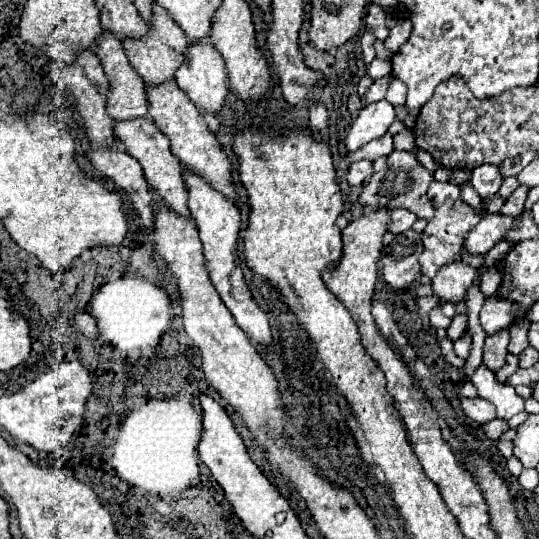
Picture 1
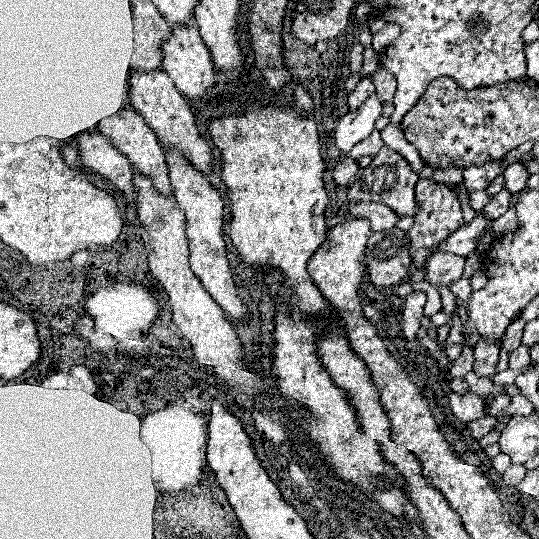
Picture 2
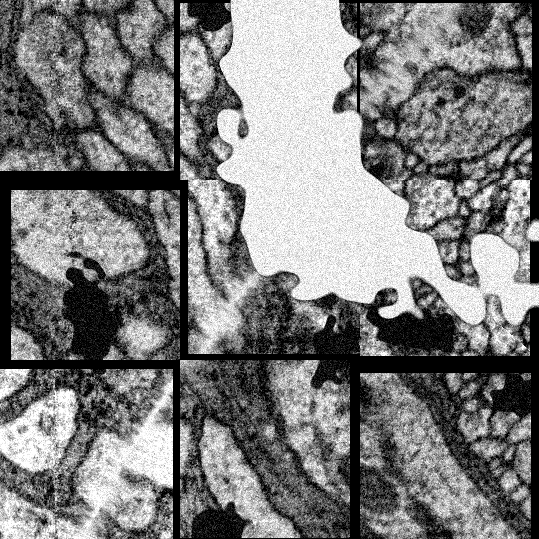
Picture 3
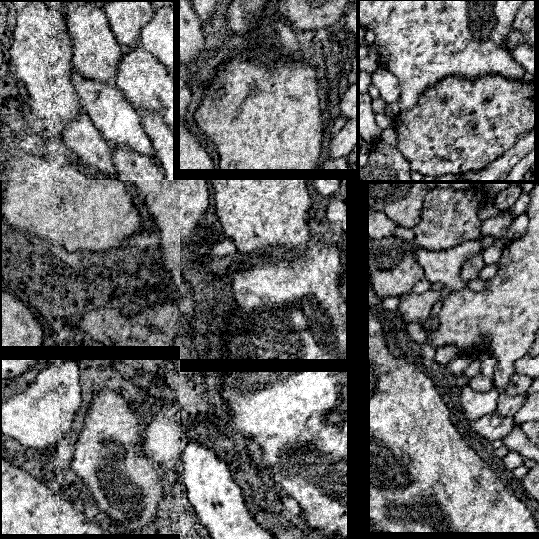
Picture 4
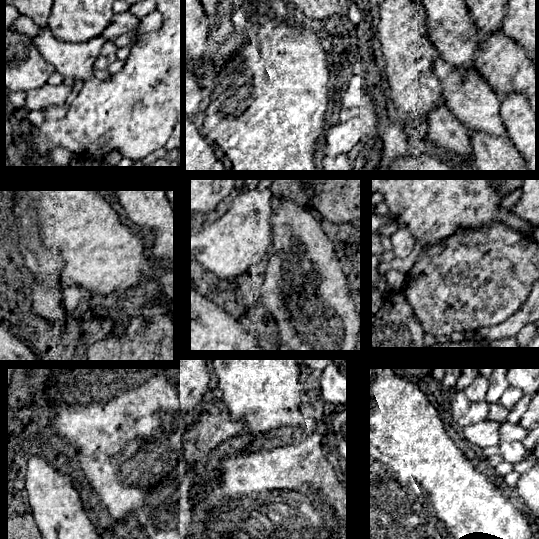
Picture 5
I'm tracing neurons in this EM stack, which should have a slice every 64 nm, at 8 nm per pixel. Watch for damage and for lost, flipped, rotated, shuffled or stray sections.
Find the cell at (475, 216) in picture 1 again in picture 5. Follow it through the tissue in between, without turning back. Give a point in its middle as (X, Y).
(82, 11)

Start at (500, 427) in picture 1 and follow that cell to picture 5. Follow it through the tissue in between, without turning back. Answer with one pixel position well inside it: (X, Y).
(485, 434)

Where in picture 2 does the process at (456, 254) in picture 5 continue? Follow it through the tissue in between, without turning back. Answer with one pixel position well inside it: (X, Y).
(451, 128)

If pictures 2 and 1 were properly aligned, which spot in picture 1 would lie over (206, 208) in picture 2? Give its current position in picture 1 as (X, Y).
(215, 211)

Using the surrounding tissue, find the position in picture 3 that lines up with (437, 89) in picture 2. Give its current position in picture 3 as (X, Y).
(434, 81)

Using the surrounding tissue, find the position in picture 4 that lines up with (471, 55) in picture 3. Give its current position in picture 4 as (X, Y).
(478, 66)

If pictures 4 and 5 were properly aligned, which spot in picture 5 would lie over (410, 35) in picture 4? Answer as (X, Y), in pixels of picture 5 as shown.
(423, 192)

